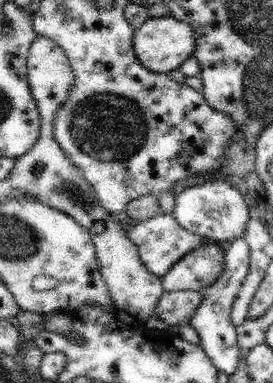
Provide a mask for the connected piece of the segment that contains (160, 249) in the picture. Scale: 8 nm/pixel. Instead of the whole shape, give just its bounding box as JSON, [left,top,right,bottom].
[127,213,207,277]

